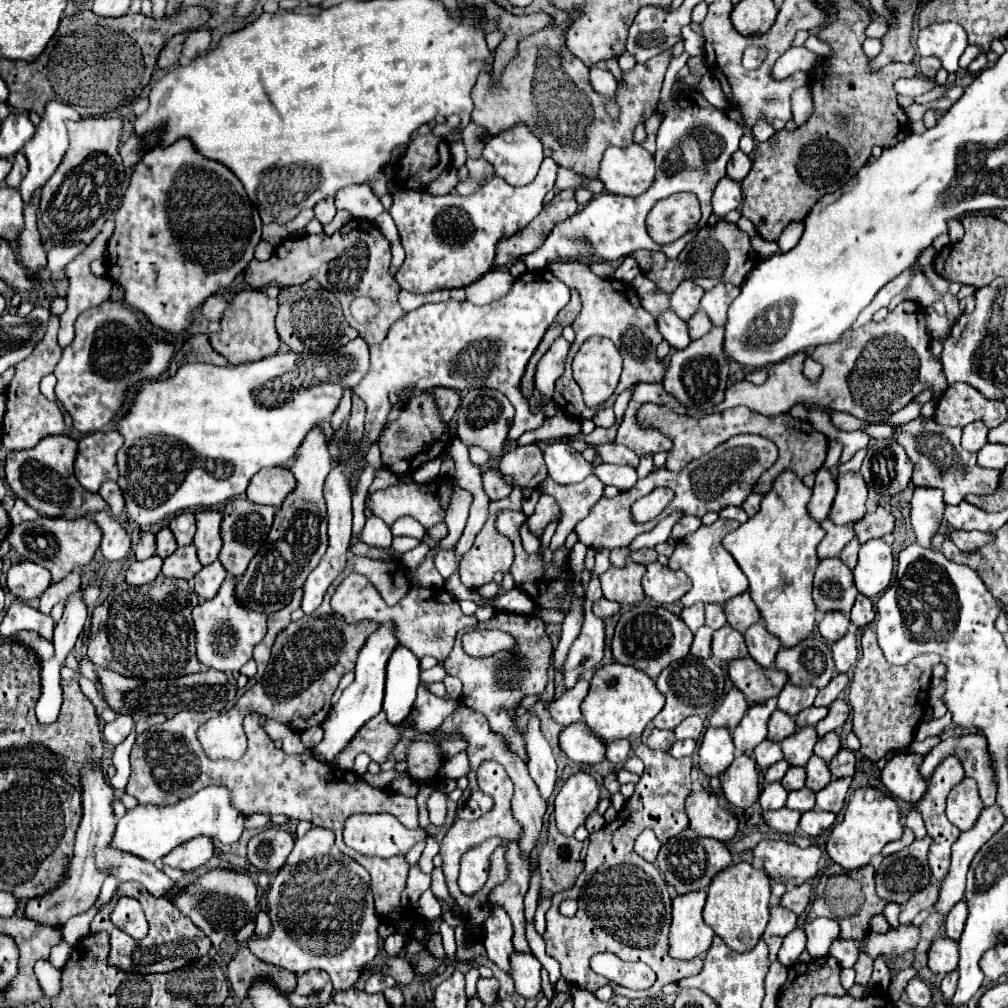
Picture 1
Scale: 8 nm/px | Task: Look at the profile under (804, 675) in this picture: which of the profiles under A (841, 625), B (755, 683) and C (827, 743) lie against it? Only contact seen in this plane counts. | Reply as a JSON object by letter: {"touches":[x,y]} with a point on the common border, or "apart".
{"A":{"touches":[824,639]},"B":{"touches":[783,671]},"C":"apart"}

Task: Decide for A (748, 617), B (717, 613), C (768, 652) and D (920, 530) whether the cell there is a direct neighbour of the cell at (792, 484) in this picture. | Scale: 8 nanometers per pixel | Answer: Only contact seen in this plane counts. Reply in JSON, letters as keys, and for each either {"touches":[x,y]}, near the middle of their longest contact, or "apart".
{"A":{"touches":[755,605]},"B":"apart","C":{"touches":[771,633]},"D":"apart"}

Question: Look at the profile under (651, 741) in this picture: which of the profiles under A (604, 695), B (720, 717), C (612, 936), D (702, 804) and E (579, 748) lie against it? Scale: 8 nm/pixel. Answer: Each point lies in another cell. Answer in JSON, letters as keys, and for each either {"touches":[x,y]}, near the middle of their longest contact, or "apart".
{"A":{"touches":[644,729]},"B":"apart","C":{"touches":[653,749]},"D":"apart","E":"apart"}

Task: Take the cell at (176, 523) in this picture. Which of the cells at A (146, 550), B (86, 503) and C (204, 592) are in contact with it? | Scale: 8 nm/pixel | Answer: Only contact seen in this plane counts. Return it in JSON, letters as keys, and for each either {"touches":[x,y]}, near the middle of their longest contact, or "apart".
{"A":"apart","B":"apart","C":"apart"}

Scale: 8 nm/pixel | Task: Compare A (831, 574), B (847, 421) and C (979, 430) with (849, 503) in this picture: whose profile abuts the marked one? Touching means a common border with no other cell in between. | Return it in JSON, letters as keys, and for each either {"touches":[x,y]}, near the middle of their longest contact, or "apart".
{"A":"apart","B":"apart","C":"apart"}

